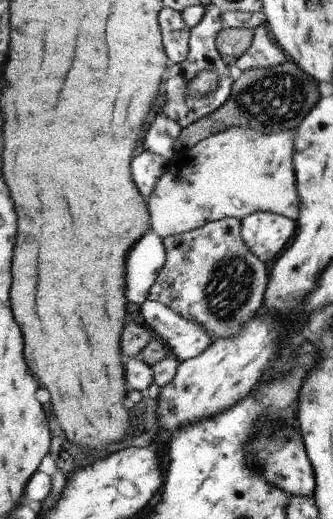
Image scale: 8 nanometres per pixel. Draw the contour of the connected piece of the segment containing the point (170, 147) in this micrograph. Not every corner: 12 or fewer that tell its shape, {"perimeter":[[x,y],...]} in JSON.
{"perimeter":[[158,111],[146,149],[169,161],[179,150],[180,123]]}

